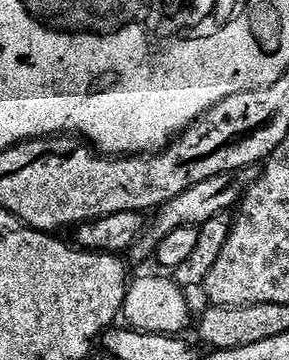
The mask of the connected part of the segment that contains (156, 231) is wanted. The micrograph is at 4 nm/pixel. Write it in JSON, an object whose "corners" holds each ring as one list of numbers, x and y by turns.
{"corners":[[251,167,249,169,238,169,235,173,225,173,224,175,216,175,212,179,204,179,204,183,196,183,196,187,188,187,188,191,180,191,180,195,176,195,176,199,172,199,167,205,162,206,153,214,152,220,149,222,148,228,143,233,142,238,134,244,130,250,128,257,131,262,146,261,155,256,156,250,160,242,166,236,172,235,172,231,176,231,180,227,197,227,208,223,208,219,212,219,216,215,233,210,246,196,246,192,258,182,259,170]]}

